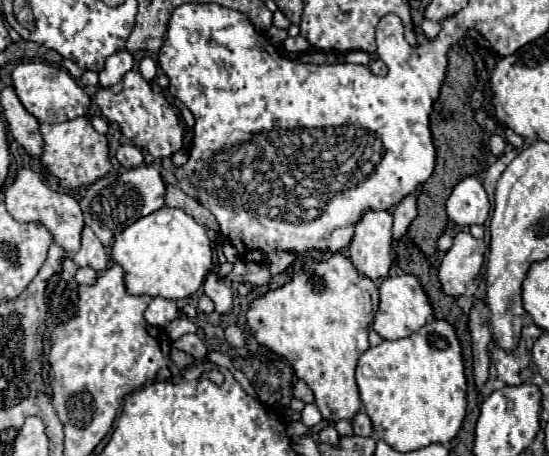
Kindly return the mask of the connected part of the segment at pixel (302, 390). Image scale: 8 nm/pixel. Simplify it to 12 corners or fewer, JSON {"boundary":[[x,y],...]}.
{"boundary":[[296,380],[294,398],[304,404],[314,402],[314,394],[302,380]]}

